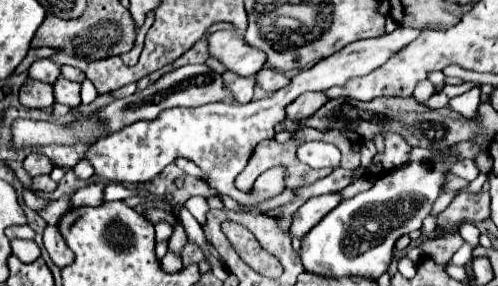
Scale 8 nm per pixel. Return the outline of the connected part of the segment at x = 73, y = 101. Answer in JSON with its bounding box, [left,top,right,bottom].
[55,76,81,108]

